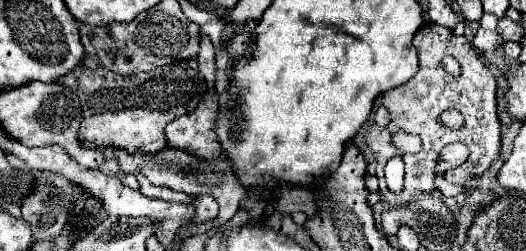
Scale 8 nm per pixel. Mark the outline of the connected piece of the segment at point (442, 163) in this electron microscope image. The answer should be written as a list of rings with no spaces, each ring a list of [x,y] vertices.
[[[450,143],[442,149],[440,153],[440,161],[438,161],[438,171],[444,173],[460,163],[464,163],[468,159],[468,147],[462,143]]]

